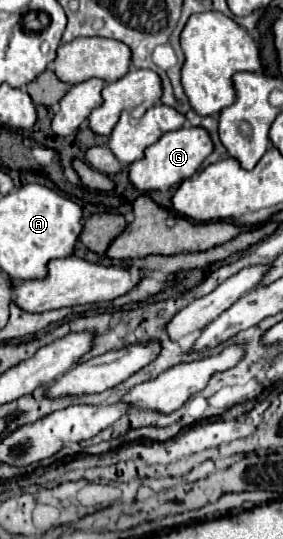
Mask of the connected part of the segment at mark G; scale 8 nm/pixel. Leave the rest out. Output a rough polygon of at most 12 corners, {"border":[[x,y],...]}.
{"border":[[204,128],[166,132],[130,166],[142,192],[166,192],[212,154]]}

